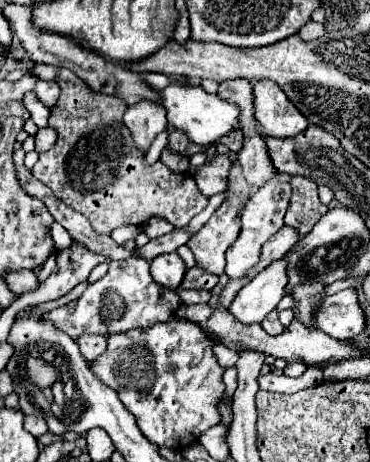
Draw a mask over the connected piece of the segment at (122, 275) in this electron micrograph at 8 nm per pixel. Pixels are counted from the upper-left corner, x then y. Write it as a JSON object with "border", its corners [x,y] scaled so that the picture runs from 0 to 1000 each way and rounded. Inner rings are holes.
{"border":[[[351,556],[330,565],[303,565],[297,587],[270,608],[238,617],[216,647],[189,652],[173,665],[119,677],[114,690],[135,695],[157,716],[178,721],[200,738],[227,721],[259,721],[297,729],[308,721],[341,721],[351,712],[405,708],[427,695],[486,690],[476,673],[492,665],[486,639],[470,626],[432,621],[405,595],[405,569],[395,561]]]}

